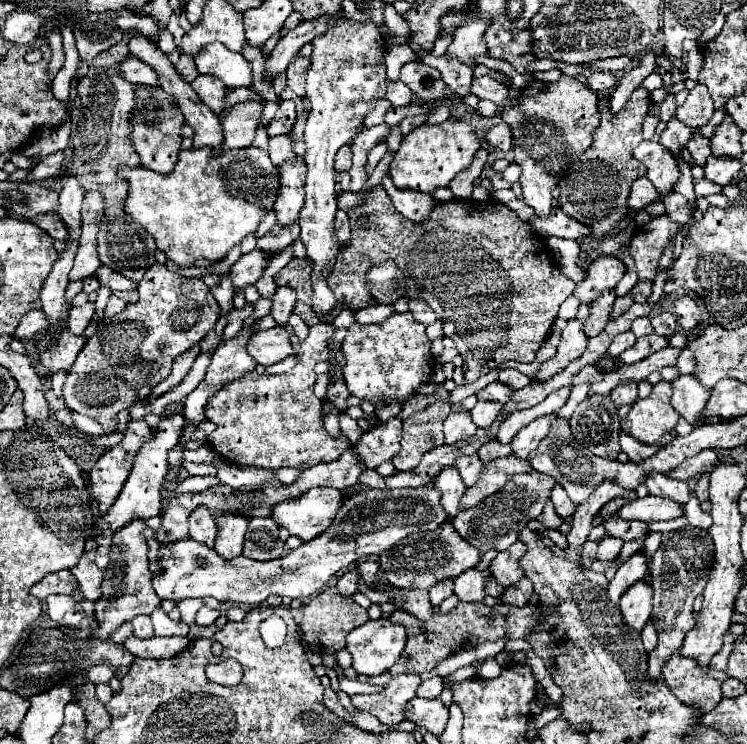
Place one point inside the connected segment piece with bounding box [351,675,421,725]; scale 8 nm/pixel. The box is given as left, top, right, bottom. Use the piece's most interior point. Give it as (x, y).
(388, 706)

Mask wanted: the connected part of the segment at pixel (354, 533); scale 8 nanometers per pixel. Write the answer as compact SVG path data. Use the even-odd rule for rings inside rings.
M409 487L409 489L387 489L387 491L367 489L363 493L355 493L355 495L345 499L345 503L339 509L335 521L331 523L331 527L323 535L299 545L297 549L293 549L283 559L253 561L253 559L245 559L243 555L239 555L239 557L227 561L227 559L221 559L215 549L203 547L201 543L195 543L193 539L177 541L171 547L163 545L159 549L159 563L163 567L163 573L153 577L153 587L159 593L159 599L173 599L175 603L179 603L183 599L189 599L189 597L201 597L201 599L215 597L217 601L251 603L251 605L263 603L269 595L305 599L305 597L311 597L311 595L323 591L327 587L329 579L335 573L339 573L341 569L347 569L359 557L363 557L363 555L381 555L383 551L393 547L397 541L407 537L409 533L435 531L437 527L441 527L447 521L449 521L449 515L445 513L445 509L441 505L441 495L439 495L437 487Z

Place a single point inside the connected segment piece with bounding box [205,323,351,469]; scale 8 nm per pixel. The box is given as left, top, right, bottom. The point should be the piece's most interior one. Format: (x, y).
(289, 433)

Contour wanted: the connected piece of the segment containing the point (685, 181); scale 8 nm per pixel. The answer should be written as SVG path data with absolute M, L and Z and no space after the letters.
M679 157L679 165L681 165L681 179L675 185L675 191L681 193L689 203L695 203L697 197L695 197L695 191L693 191L693 175L691 175L691 169L689 169L689 165L681 157Z

